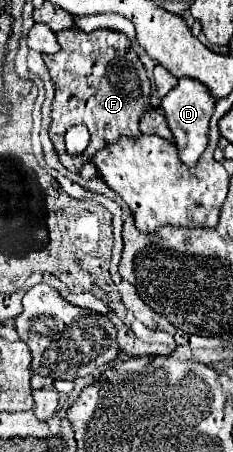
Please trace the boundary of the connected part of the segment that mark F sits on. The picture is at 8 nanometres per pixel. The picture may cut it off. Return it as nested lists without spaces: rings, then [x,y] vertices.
[[[63,29],[57,33],[57,43],[61,47],[59,53],[43,55],[55,85],[49,137],[61,165],[67,171],[77,173],[85,163],[85,157],[65,155],[65,145],[61,145],[65,129],[69,129],[69,125],[87,125],[91,133],[89,153],[97,153],[97,149],[117,141],[121,135],[139,137],[139,119],[151,109],[151,83],[133,43],[121,31],[97,29],[93,33],[77,33],[77,29]]]

